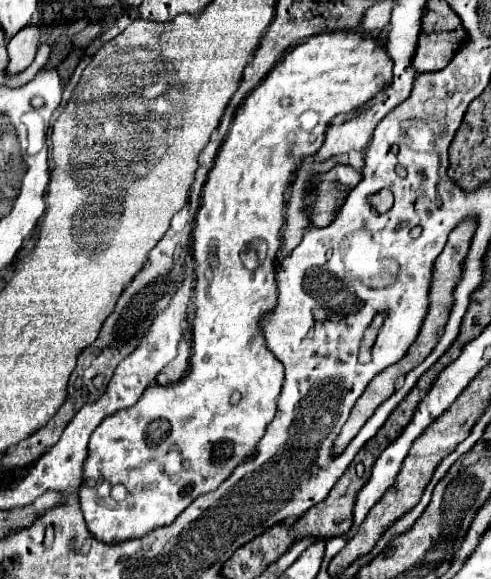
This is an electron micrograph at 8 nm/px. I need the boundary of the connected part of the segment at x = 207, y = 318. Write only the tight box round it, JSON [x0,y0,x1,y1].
[80,31,392,543]

